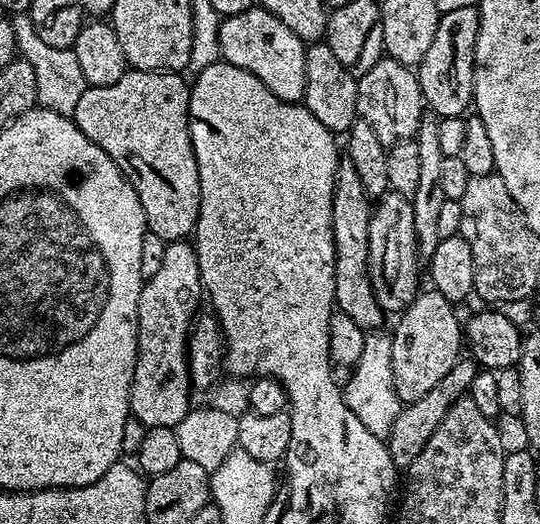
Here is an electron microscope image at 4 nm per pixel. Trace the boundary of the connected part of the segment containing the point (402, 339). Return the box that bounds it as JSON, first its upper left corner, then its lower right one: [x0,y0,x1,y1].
[391,290,462,404]

